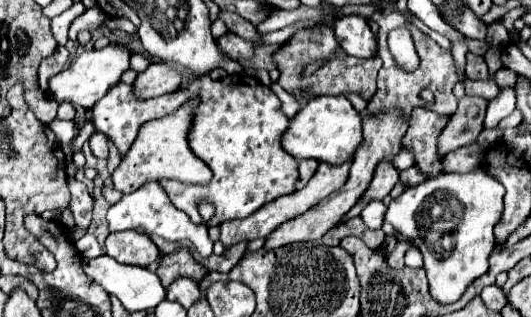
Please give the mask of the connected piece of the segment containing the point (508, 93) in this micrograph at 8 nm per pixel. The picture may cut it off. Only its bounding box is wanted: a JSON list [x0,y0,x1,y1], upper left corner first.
[484,89,515,128]

